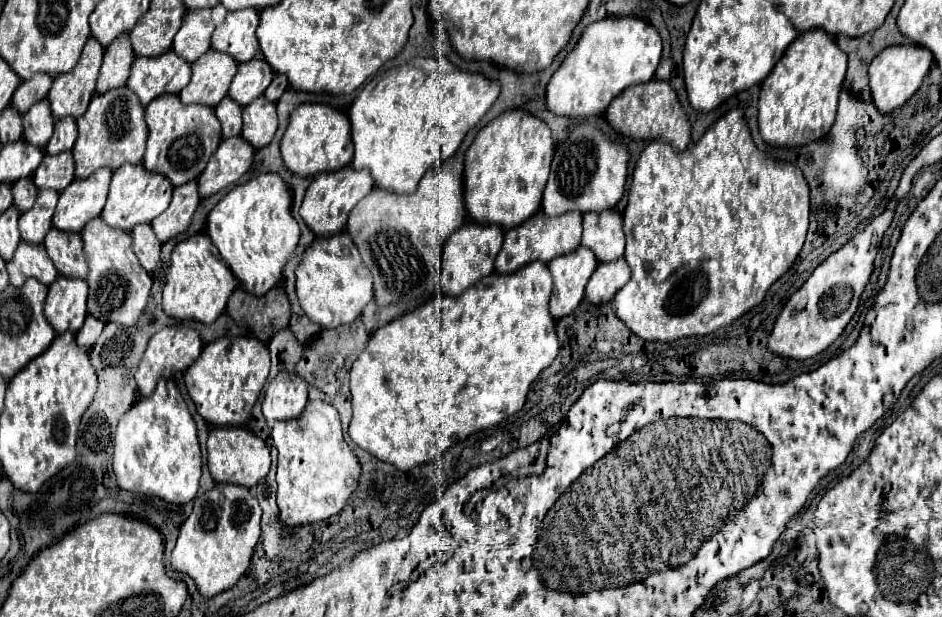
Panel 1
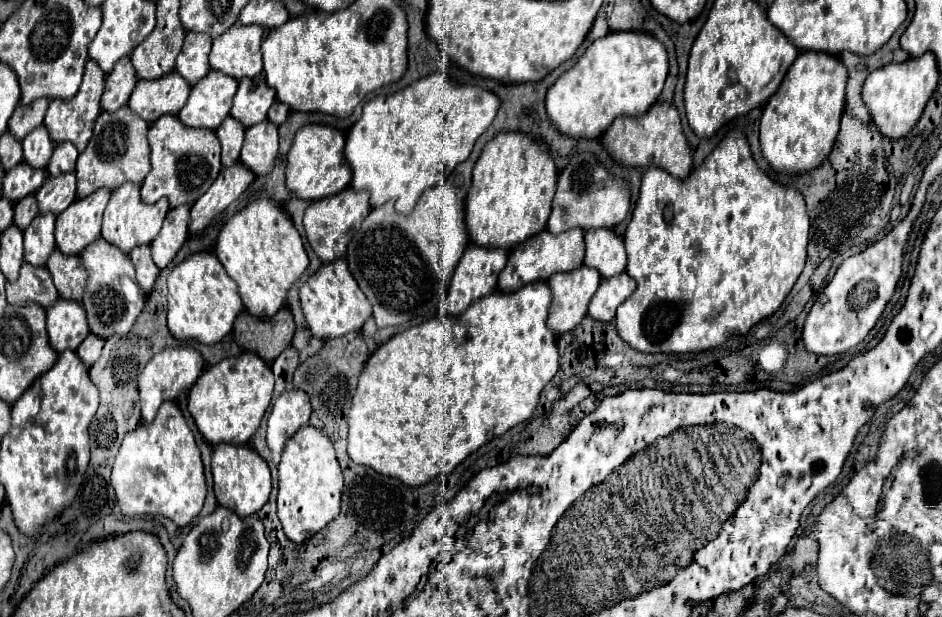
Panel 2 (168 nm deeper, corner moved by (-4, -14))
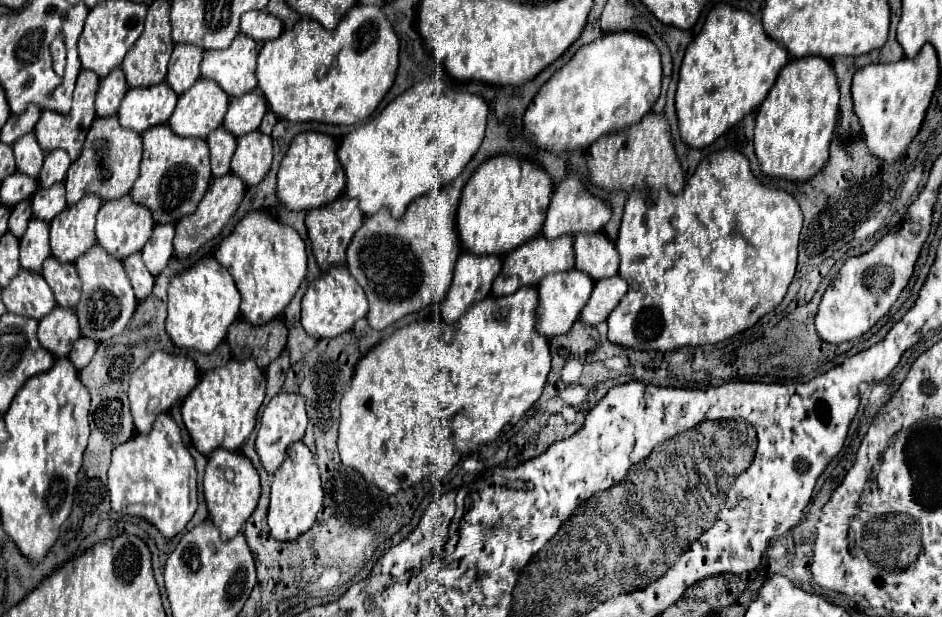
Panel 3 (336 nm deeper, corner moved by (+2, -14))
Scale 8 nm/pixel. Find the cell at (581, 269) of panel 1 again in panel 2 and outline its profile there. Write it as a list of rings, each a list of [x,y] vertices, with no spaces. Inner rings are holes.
[[[580,266],[570,272],[560,272],[548,280],[552,290],[552,304],[548,314],[548,328],[560,336],[576,328],[586,316],[588,302],[600,284],[600,272]]]

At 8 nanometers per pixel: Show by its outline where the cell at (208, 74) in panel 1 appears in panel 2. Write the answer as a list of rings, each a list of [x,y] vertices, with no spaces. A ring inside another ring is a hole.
[[[210,70],[198,84],[192,86],[186,106],[178,118],[190,128],[216,130],[230,114],[232,98],[238,90],[238,82],[232,76]]]

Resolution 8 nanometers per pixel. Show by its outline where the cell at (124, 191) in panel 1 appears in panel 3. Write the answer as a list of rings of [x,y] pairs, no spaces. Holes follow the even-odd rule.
[[[128,194],[122,198],[116,198],[116,200],[104,202],[98,216],[96,216],[98,244],[118,260],[124,260],[126,256],[134,254],[134,252],[140,252],[142,246],[146,244],[146,240],[150,238],[152,228],[154,228],[154,220],[150,216],[150,210],[134,204]]]

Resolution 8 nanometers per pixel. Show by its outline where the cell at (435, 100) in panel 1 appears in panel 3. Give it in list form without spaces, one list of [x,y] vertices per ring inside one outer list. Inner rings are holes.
[[[440,69],[438,74],[420,80],[404,94],[394,98],[370,122],[356,128],[342,140],[338,148],[338,158],[346,174],[346,196],[356,198],[366,216],[372,216],[380,208],[388,208],[394,218],[400,218],[414,198],[452,182],[476,154],[484,138],[488,104],[482,96],[470,92],[454,92],[446,88],[438,80],[442,74],[443,70]]]

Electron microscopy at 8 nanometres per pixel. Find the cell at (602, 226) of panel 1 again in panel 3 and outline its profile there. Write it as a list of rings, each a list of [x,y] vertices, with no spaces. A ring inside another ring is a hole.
[[[602,232],[576,234],[574,252],[576,252],[576,268],[592,276],[594,280],[618,274],[620,256],[616,244],[606,234]]]

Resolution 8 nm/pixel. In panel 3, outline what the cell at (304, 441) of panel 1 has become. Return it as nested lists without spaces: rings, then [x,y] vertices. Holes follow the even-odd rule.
[[[298,440],[290,444],[284,464],[274,472],[272,478],[272,494],[268,510],[270,534],[282,542],[296,540],[314,526],[316,516],[322,510],[322,500],[324,500],[324,490],[320,480],[320,468],[316,464],[316,454],[302,440]]]

